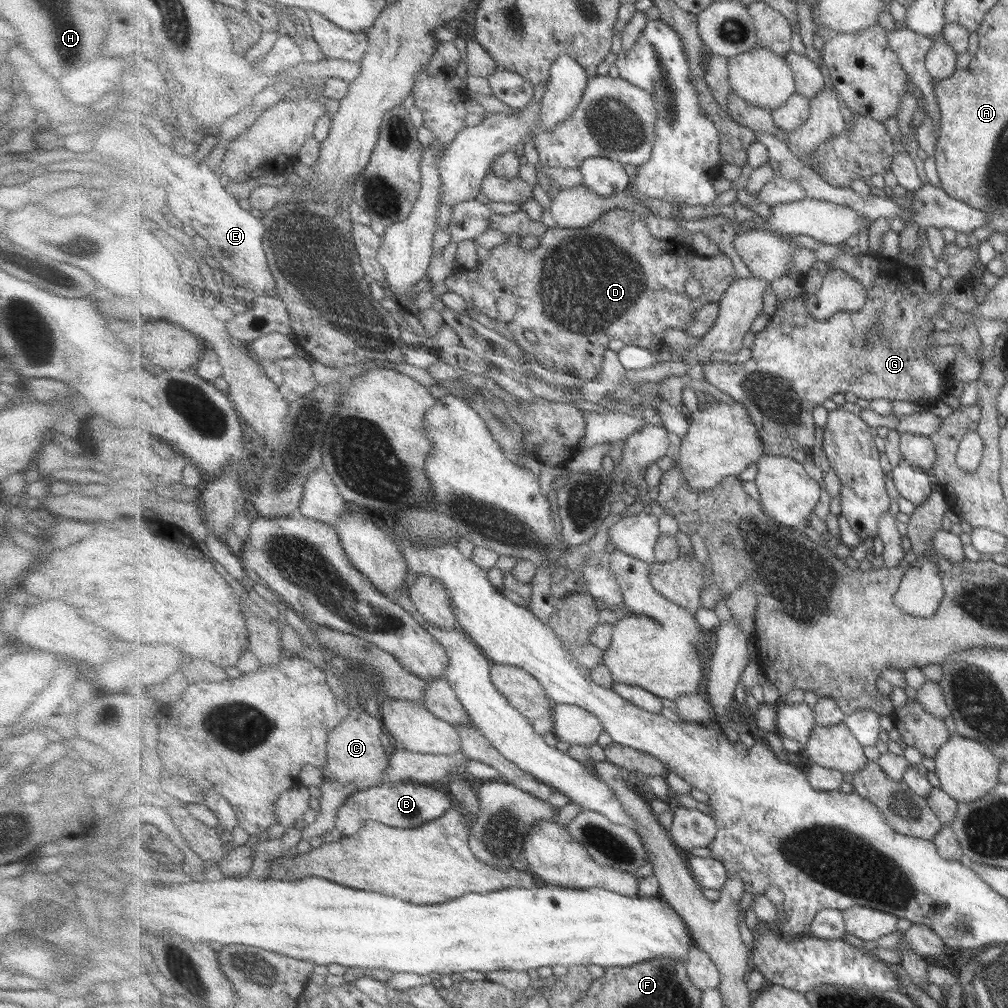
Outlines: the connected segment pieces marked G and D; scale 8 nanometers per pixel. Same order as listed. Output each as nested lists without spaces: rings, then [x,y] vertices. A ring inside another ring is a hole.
[[[845,243],[839,245],[838,249],[840,252],[836,255],[835,259],[826,263],[820,261],[817,262],[817,264],[813,266],[813,270],[803,278],[801,281],[803,294],[799,294],[799,298],[779,300],[776,313],[770,318],[770,321],[768,321],[765,330],[763,330],[763,332],[759,331],[756,333],[756,339],[753,344],[753,356],[751,356],[749,361],[733,364],[732,366],[729,366],[724,362],[715,361],[713,364],[705,364],[705,366],[702,366],[704,380],[707,381],[708,384],[715,386],[715,388],[719,389],[721,392],[728,394],[732,399],[740,402],[743,406],[746,406],[747,410],[750,412],[751,418],[756,422],[757,426],[766,431],[772,437],[773,441],[779,438],[789,438],[791,441],[795,440],[795,442],[798,442],[802,447],[811,449],[815,442],[815,420],[813,420],[813,412],[815,412],[815,408],[817,408],[817,406],[821,406],[827,398],[833,398],[835,394],[847,394],[847,392],[852,392],[857,397],[863,398],[867,401],[884,398],[887,400],[903,400],[903,402],[912,403],[922,403],[924,400],[937,403],[940,401],[939,398],[941,398],[941,394],[945,394],[949,390],[950,385],[948,382],[949,377],[947,372],[939,372],[939,370],[935,368],[935,364],[931,364],[931,362],[927,360],[927,356],[925,356],[925,352],[927,352],[927,350],[935,349],[935,345],[933,345],[933,339],[931,339],[931,337],[935,334],[936,329],[935,326],[933,326],[933,322],[931,322],[931,318],[936,314],[941,316],[941,312],[945,310],[945,306],[950,304],[949,295],[951,292],[955,291],[955,289],[959,289],[959,291],[961,291],[961,288],[964,289],[965,285],[971,286],[969,283],[969,281],[971,281],[971,277],[973,277],[971,271],[973,271],[975,263],[979,261],[977,247],[970,246],[967,248],[959,248],[959,246],[954,243],[950,243],[946,246],[946,249],[944,250],[944,260],[947,262],[949,270],[951,270],[951,275],[949,276],[957,283],[957,285],[955,288],[949,288],[949,286],[943,286],[943,284],[941,284],[941,288],[932,294],[931,292],[925,291],[925,284],[921,281],[918,273],[910,270],[905,264],[902,264],[897,260],[891,260],[883,256],[869,256],[868,254],[860,254],[858,257],[855,257],[851,252],[852,248],[849,248]],[[836,268],[837,270],[845,272],[845,274],[849,274],[851,278],[855,278],[857,282],[861,282],[861,284],[863,284],[863,288],[867,290],[868,294],[867,303],[865,303],[865,306],[857,312],[838,312],[827,320],[816,319],[811,315],[809,308],[805,303],[805,299],[813,297],[813,295],[817,295],[821,284],[823,285],[825,273]]]
[[[616,209],[612,212],[603,215],[598,222],[587,227],[587,229],[546,229],[542,236],[539,238],[540,245],[536,249],[525,250],[521,246],[515,245],[513,243],[504,243],[497,248],[490,251],[489,258],[485,262],[481,262],[479,267],[475,270],[460,268],[457,274],[453,274],[449,279],[445,280],[444,284],[448,292],[455,293],[461,296],[465,302],[473,304],[475,308],[479,309],[480,312],[489,316],[492,320],[498,321],[499,311],[498,303],[499,300],[503,298],[517,298],[517,302],[520,303],[520,309],[515,313],[515,318],[511,322],[506,323],[506,328],[511,333],[511,336],[517,342],[518,346],[529,353],[535,361],[545,369],[552,371],[554,373],[565,373],[571,376],[575,376],[582,380],[597,380],[600,376],[600,372],[604,368],[605,354],[609,348],[609,342],[611,340],[621,340],[624,345],[634,345],[642,348],[651,349],[651,347],[656,347],[657,344],[665,344],[663,342],[663,336],[665,336],[665,330],[667,327],[676,328],[685,331],[686,328],[694,321],[695,313],[701,310],[704,306],[709,303],[720,303],[725,296],[727,290],[731,288],[739,280],[737,272],[735,272],[735,266],[731,262],[731,258],[721,254],[713,257],[702,257],[695,254],[692,251],[691,246],[685,245],[683,242],[677,240],[663,240],[657,239],[649,228],[647,224],[643,222],[643,218],[639,214],[625,211],[623,209]],[[687,280],[699,282],[701,285],[701,294],[698,298],[691,298],[685,290],[685,284]]]

